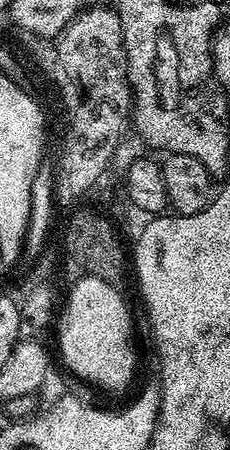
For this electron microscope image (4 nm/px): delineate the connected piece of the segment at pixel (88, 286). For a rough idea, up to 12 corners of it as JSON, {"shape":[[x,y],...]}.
{"shape":[[86,275],[67,293],[59,353],[96,390],[135,377],[120,290]]}

